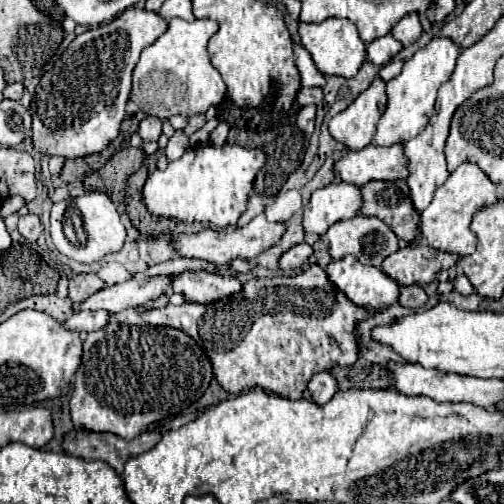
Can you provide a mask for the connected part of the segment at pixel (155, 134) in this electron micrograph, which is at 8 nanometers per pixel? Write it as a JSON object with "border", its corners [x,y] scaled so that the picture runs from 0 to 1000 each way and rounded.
{"border":[[[292,230],[276,250],[276,270],[288,278],[315,278],[319,270],[319,238]]]}

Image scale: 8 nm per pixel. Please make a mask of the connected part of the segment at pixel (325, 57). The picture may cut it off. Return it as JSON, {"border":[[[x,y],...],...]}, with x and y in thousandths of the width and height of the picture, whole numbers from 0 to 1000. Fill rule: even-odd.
{"border":[[[649,36],[637,48],[593,44],[593,71],[597,71],[597,91],[617,107],[629,139],[645,151],[700,155],[724,119],[724,87],[716,83],[712,67],[708,67],[704,48],[692,40]]]}

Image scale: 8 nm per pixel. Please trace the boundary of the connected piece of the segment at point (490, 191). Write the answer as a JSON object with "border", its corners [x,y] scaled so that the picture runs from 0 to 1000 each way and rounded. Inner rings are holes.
{"border":[[[919,321],[903,341],[891,345],[891,353],[863,377],[863,389],[855,405],[835,421],[835,452],[843,480],[879,500],[899,500],[911,508],[927,508],[942,496],[946,468],[935,460],[935,437],[946,417],[962,409],[986,405],[986,369],[962,349],[962,341],[935,321]]]}

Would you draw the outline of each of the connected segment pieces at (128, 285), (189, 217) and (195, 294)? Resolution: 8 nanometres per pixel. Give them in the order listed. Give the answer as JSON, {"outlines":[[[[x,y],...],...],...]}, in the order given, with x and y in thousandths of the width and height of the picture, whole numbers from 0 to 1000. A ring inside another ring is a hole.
{"outlines":[[[[347,544],[308,548],[308,552],[264,548],[252,560],[196,575],[181,591],[173,591],[165,603],[157,603],[157,611],[161,615],[165,611],[169,615],[212,615],[220,623],[232,623],[248,611],[272,611],[272,607],[284,607],[296,595],[308,595],[319,583],[335,579],[343,552],[347,552]]],[[[387,290],[375,294],[355,317],[335,321],[327,337],[296,345],[284,397],[304,429],[327,429],[363,440],[419,440],[431,452],[466,448],[490,413],[490,393],[502,357],[526,327],[526,306],[506,294],[482,290]]],[[[367,540],[343,556],[343,579],[363,583],[367,599],[423,603],[478,579],[482,563],[466,548],[435,548],[419,540]]]]}

